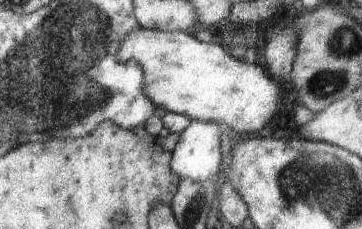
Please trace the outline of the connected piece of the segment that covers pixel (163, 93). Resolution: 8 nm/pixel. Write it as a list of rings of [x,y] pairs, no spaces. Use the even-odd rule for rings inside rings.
[[[142,27],[127,39],[119,49],[118,59],[121,62],[134,60],[142,66],[143,92],[155,106],[163,107],[167,112],[187,115],[191,120],[218,122],[236,136],[261,130],[276,113],[280,101],[278,84],[274,83],[274,78],[270,79],[270,75],[266,77],[266,68],[262,71],[257,65],[232,59],[215,41],[208,44],[183,31],[167,32]]]

